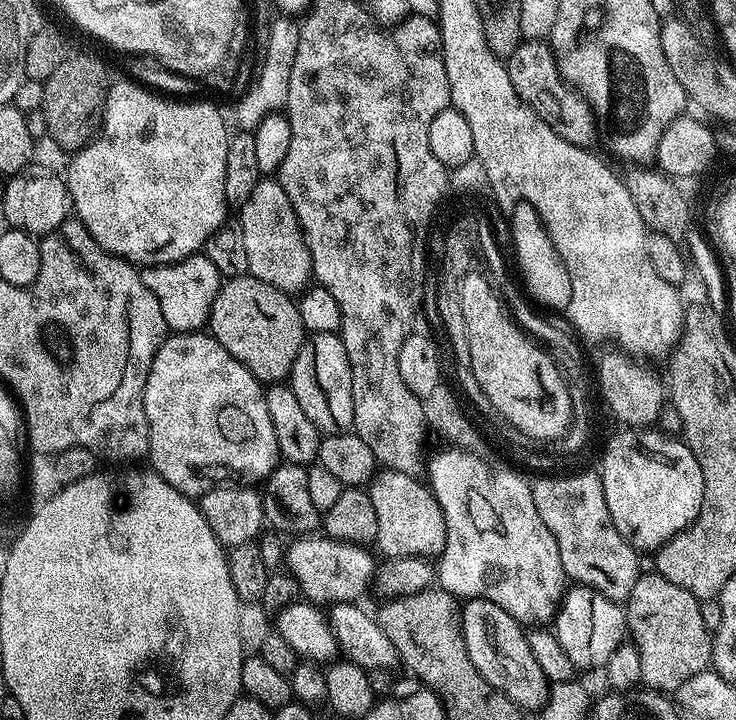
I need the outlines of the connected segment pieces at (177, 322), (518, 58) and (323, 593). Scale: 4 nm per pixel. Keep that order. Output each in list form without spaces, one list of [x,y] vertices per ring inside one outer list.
[[[197,254],[173,264],[150,264],[141,267],[139,274],[150,294],[158,298],[158,306],[162,306],[162,316],[166,318],[169,330],[173,333],[199,332],[207,325],[214,298],[222,283],[220,272],[214,270],[214,262],[210,262],[208,256]]]
[[[524,40],[518,50],[514,50],[514,54],[507,57],[506,67],[514,90],[518,90],[518,98],[522,98],[526,106],[533,108],[542,118],[542,122],[546,122],[546,126],[554,130],[554,134],[566,138],[566,142],[579,148],[593,147],[598,117],[588,99],[581,96],[560,73],[559,62],[556,61],[551,43],[544,40]]]
[[[296,538],[288,548],[287,569],[301,585],[303,595],[317,606],[351,604],[359,601],[367,588],[373,587],[378,575],[378,560],[371,556],[367,547],[347,544],[341,540]]]

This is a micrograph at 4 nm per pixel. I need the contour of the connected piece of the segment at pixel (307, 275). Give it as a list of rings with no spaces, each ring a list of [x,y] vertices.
[[[261,178],[250,198],[246,198],[238,210],[238,222],[242,226],[246,245],[248,275],[262,282],[270,282],[270,286],[289,294],[309,287],[313,279],[312,259],[298,222],[298,214],[294,214],[294,206],[286,190],[282,190],[279,179]]]

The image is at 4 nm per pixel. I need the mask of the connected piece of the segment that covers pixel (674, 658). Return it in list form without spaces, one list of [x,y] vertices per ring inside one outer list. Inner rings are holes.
[[[645,571],[638,582],[634,582],[634,590],[630,590],[626,601],[626,628],[631,641],[642,654],[642,681],[647,687],[657,692],[674,694],[682,686],[682,682],[690,682],[694,674],[709,671],[714,636],[702,623],[700,601],[694,594],[690,594],[690,590],[674,586],[674,582],[662,578],[659,572]]]

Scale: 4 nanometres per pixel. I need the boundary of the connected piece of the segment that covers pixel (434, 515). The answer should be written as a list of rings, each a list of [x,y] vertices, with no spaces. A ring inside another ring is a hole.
[[[384,468],[372,477],[366,491],[370,502],[374,502],[374,514],[378,514],[375,547],[381,548],[385,557],[439,557],[446,546],[446,518],[423,479]]]

